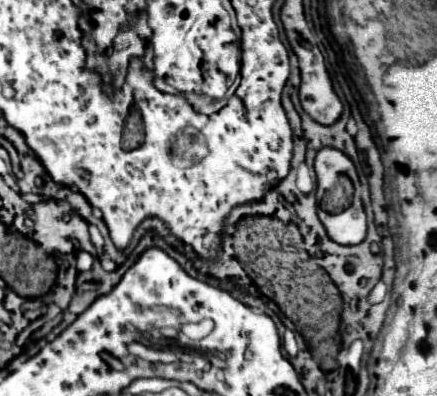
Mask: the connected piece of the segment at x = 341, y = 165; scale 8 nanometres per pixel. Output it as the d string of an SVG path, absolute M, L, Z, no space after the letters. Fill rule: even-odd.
M322 148L316 156L314 168L316 168L316 176L318 176L318 198L324 196L326 188L330 186L332 180L338 178L338 174L346 174L346 176L350 176L350 180L358 180L350 158L346 158L346 154L342 154L340 150L334 150L334 148Z

